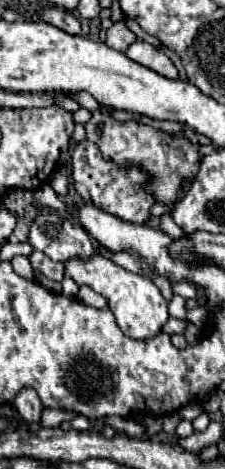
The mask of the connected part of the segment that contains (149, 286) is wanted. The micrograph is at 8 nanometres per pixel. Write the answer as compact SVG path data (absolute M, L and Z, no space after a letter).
M93 253L91 257L71 257L63 261L65 275L69 275L77 285L87 285L93 291L101 293L109 301L109 309L113 311L117 325L133 339L149 339L157 335L163 327L163 323L169 319L167 315L167 301L163 299L157 285L137 273L131 273L119 265L115 265L111 259L107 259L101 253Z

